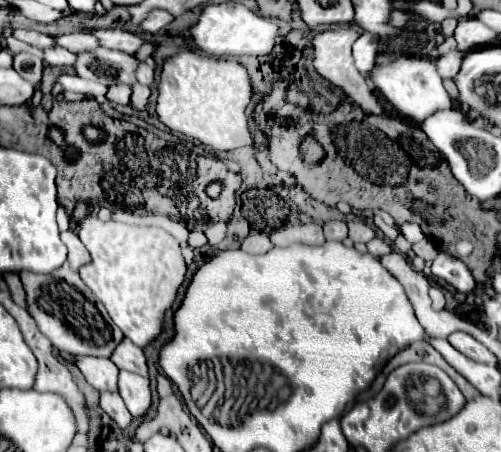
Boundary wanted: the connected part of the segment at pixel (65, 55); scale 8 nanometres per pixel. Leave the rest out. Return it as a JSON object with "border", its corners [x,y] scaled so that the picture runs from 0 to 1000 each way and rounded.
{"border":[[[112,102],[106,106],[94,106],[88,111],[86,133],[88,146],[140,146],[152,131],[156,119],[144,119],[140,111],[124,106],[124,102]]]}

